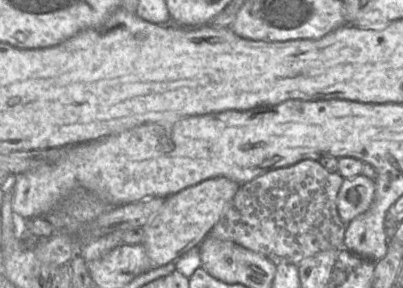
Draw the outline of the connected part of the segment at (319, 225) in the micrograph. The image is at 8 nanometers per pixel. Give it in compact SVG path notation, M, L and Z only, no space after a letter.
M305 159L288 167L278 168L254 178L240 187L226 207L209 236L232 241L259 253L276 266L284 263L299 264L303 259L321 251L344 248L346 224L340 219L337 196L344 178L338 172L325 169L318 160Z

